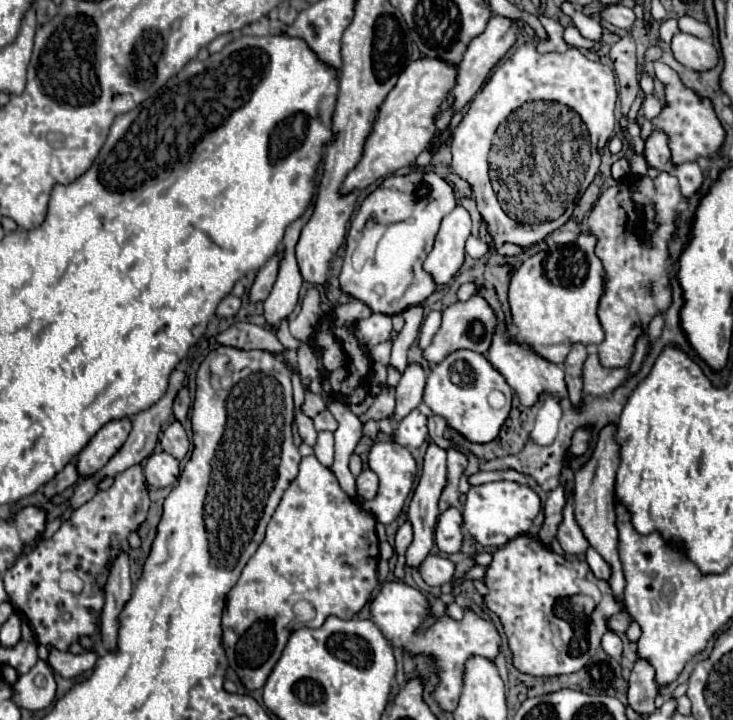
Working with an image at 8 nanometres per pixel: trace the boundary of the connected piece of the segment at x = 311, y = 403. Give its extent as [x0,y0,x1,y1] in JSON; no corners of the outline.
[302,390,326,418]

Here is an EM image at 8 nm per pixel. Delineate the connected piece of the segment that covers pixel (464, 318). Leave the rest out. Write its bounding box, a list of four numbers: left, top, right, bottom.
[424,298,494,364]

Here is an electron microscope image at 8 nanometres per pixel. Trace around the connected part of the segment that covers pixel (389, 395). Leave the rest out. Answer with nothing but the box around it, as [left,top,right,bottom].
[360,388,394,423]

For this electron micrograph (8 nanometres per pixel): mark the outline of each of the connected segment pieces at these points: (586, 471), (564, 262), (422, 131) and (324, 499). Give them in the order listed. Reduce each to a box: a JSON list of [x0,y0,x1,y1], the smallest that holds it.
[[574,426,626,602],[508,232,606,364],[340,58,454,194],[222,456,380,688]]

